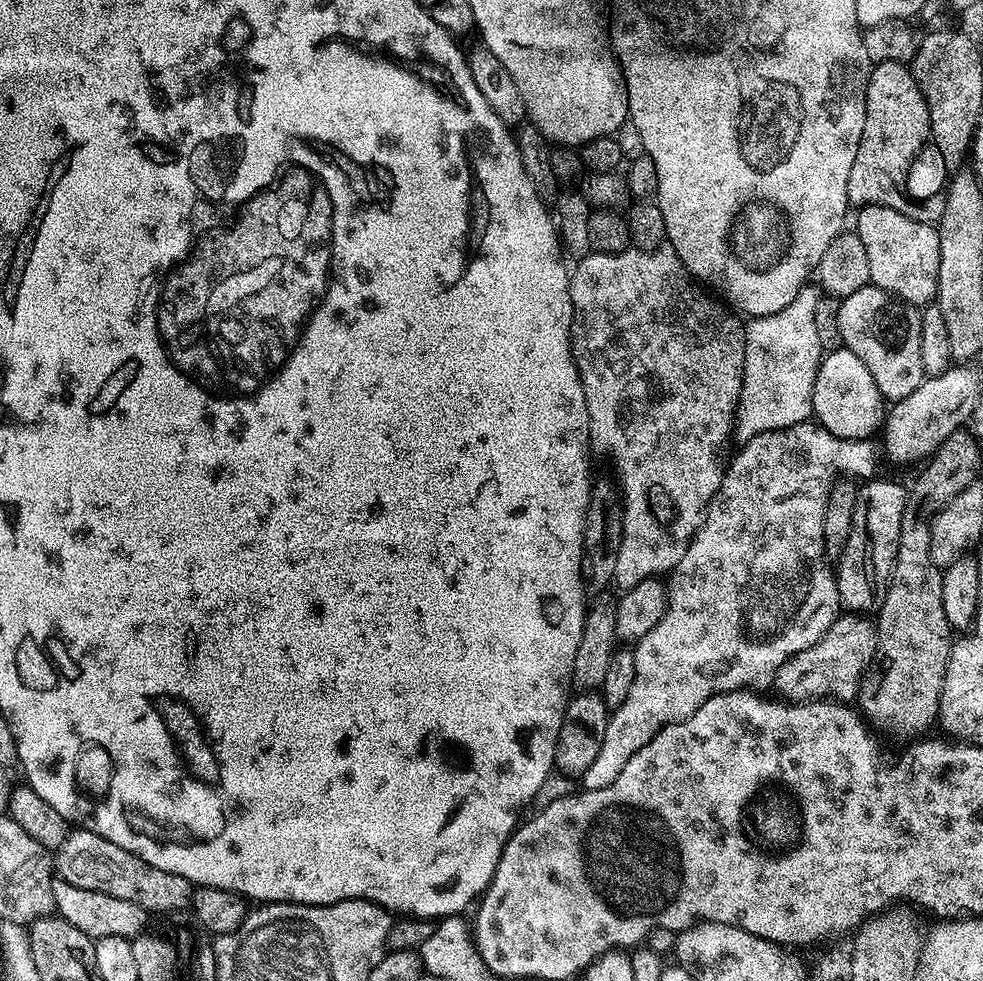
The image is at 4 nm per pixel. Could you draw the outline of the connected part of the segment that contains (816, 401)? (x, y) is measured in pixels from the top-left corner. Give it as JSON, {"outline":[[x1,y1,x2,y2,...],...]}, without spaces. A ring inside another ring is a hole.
{"outline":[[843,346,837,347,837,352,832,352,823,357,820,361,820,369,814,382,814,394,812,395,812,416,830,434,834,434,843,440,867,441,867,436,872,436,881,431,886,419,886,401,881,396,878,386,874,386,874,378,870,378,870,370,862,366,858,354,854,354]]}

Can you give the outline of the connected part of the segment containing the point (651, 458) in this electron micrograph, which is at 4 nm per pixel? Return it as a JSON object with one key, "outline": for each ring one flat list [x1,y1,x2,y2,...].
{"outline":[[667,242,653,252,644,252,641,248,633,247,618,253,600,253,592,250,588,255,575,261,568,277,568,289,572,303,572,357,580,375,582,390,586,394,590,448,595,455,597,452,612,463,612,468,616,471,618,491,622,497,624,520,622,538,618,546,618,562,614,562,614,584,615,587,620,587,620,590,627,590,643,580,660,578,671,573,682,558,682,554,686,554,694,534,702,526,714,494,720,488,722,464,716,461,716,455,719,454,720,447,727,442,728,436,730,440,734,432,736,404,740,401,744,377,746,324,723,299,717,298,711,291,705,290,697,283,682,258]]}

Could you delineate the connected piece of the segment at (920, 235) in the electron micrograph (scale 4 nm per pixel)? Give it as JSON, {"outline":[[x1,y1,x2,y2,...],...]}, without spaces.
{"outline":[[866,206,859,209,855,216,854,231,866,246,871,283,906,304,927,306,933,303,940,256,937,229,914,218,906,218,906,214,890,210,890,206]]}

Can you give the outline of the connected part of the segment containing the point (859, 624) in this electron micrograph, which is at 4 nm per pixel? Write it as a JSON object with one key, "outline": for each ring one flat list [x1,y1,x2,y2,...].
{"outline":[[842,614,814,646,799,651,783,663,780,671,782,682,775,695,789,703,807,703,815,699,853,701,859,693,860,680,875,657,875,651,875,625,867,617]]}

